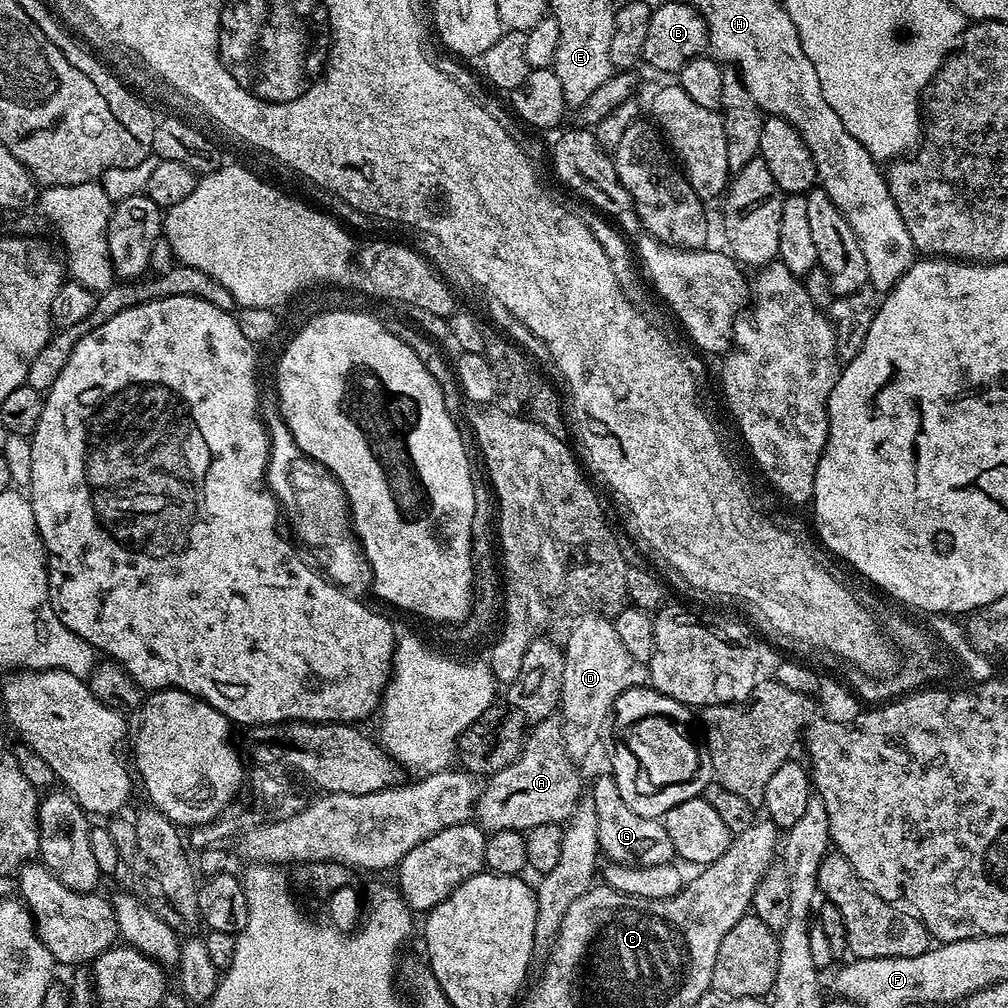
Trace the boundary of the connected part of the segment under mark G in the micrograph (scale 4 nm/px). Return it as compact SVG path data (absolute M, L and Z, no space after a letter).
M610 774L600 776L592 784L590 799L594 802L594 810L598 814L598 842L601 853L611 863L627 865L667 864L674 853L670 834L666 834L663 823L659 819L642 818L642 814L634 814L626 802L622 802L622 794L618 794L616 779Z

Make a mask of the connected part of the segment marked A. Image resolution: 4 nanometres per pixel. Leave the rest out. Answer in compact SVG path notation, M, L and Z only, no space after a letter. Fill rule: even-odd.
M549 718L531 725L524 737L520 756L506 770L487 777L485 786L476 797L474 816L481 828L489 833L498 830L527 830L543 824L563 825L575 811L581 799L577 765L564 750L562 734L556 736L560 720Z

